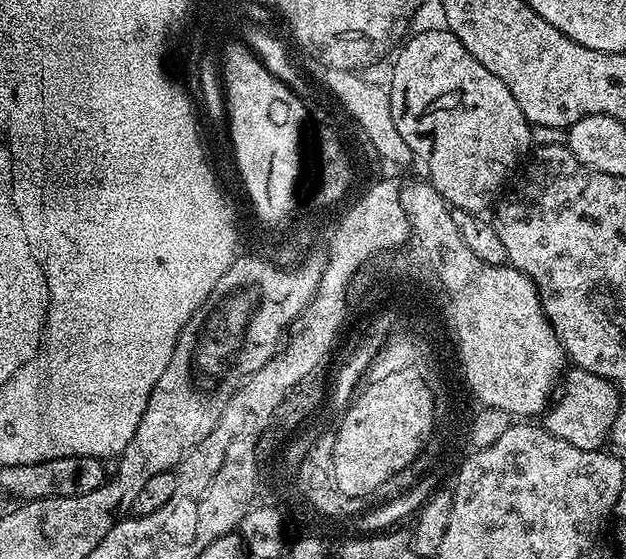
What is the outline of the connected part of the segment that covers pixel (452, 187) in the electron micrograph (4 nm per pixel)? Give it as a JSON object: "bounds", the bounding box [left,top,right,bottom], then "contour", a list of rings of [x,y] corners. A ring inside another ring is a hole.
{"bounds":[388,28,532,214],"contour":[[[439,28],[431,32],[415,31],[401,45],[394,73],[388,83],[392,122],[396,122],[396,130],[400,130],[400,135],[404,142],[408,142],[415,157],[419,161],[422,159],[428,182],[446,199],[447,205],[451,209],[459,208],[465,212],[482,214],[486,207],[491,207],[490,195],[502,183],[507,183],[506,175],[510,171],[513,173],[523,157],[531,151],[532,126],[524,118],[520,106],[516,106],[512,90],[508,90],[508,86],[500,82],[496,74],[484,70],[484,66],[480,66],[480,62],[468,54],[468,50],[453,32]]]}

